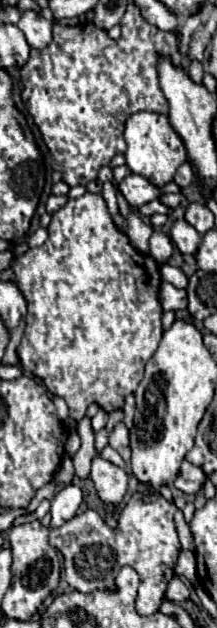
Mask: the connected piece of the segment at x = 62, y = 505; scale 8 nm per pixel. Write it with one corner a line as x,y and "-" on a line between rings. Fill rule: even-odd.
63,486
51,500
51,528
61,528
77,514
81,504
81,490
77,486

